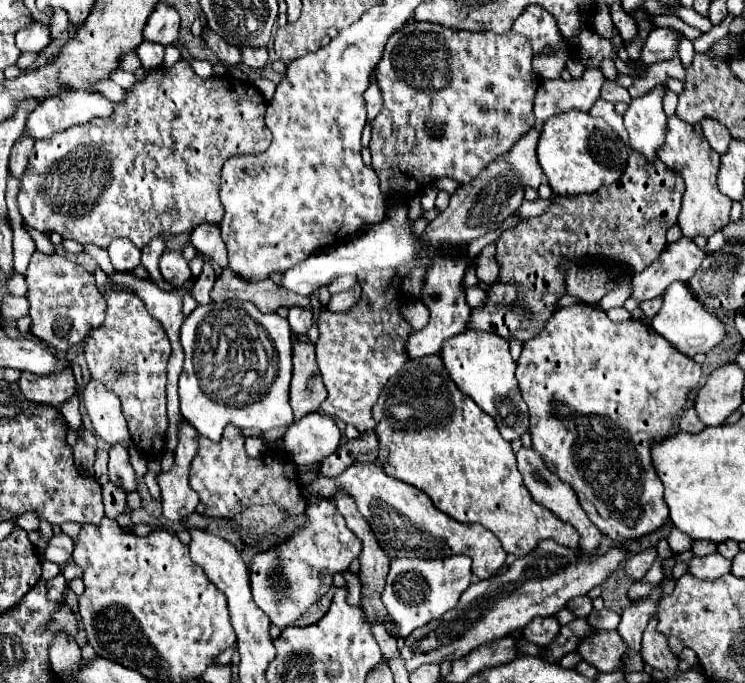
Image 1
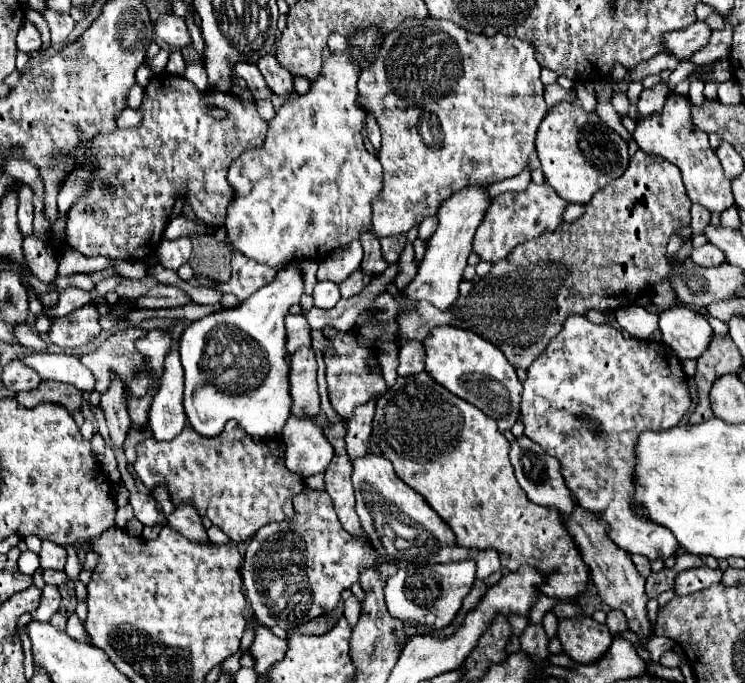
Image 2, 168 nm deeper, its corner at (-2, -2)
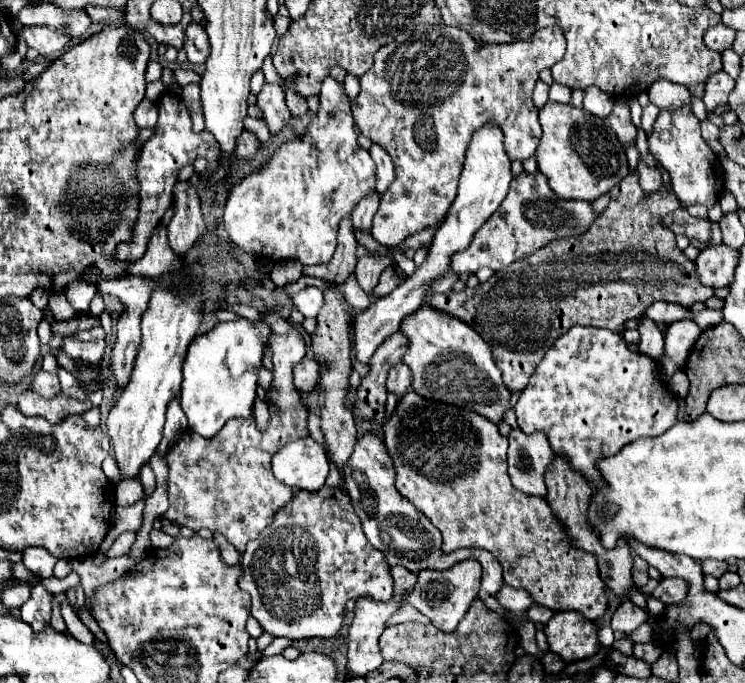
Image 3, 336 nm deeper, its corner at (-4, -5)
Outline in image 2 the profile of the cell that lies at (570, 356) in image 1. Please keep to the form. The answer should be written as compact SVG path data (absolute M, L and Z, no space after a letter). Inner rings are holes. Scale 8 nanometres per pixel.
M572 314L566 318L560 334L550 340L546 350L526 370L520 418L524 422L524 434L560 462L564 482L572 490L578 506L606 520L608 534L616 546L630 554L648 556L650 560L664 560L680 546L666 526L658 526L656 522L650 522L650 518L638 518L632 508L634 450L638 436L644 430L662 432L674 428L688 412L690 404L688 376L682 370L678 356L664 342L624 338L622 332L610 324L592 324L588 318Z

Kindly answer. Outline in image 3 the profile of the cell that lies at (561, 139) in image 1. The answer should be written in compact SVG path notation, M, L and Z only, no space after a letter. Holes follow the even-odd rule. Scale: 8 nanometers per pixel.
M546 103L540 111L542 137L536 149L538 171L546 175L548 185L562 199L594 201L616 187L630 171L626 151L612 131L608 119L594 117L584 109L562 103Z

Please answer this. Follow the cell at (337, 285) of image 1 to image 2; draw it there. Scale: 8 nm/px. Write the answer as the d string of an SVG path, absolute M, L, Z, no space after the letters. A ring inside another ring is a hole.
M316 282L314 288L314 306L318 308L332 308L340 300L340 286L334 282Z

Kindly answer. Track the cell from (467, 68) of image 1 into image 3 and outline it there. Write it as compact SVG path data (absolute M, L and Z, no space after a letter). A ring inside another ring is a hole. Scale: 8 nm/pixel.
M418 25L408 33L400 33L394 41L390 41L388 45L384 45L380 51L376 51L374 55L374 65L368 73L364 73L360 77L362 81L362 91L358 95L358 99L352 103L352 113L354 113L354 121L360 129L362 135L366 135L368 139L372 139L372 143L378 143L394 161L394 169L396 169L396 179L390 185L390 189L380 197L380 207L376 211L376 217L372 221L372 237L380 243L380 245L388 245L388 247L396 247L400 245L408 235L418 233L420 229L426 229L430 225L436 225L440 221L440 217L444 217L444 213L448 211L448 207L452 205L454 197L456 197L456 187L458 187L458 179L460 179L460 171L462 171L462 163L464 163L464 153L468 147L468 141L472 137L472 133L476 129L480 129L486 121L492 121L499 125L504 131L504 145L506 151L510 155L510 159L528 159L536 153L536 147L540 143L540 123L538 123L538 109L532 105L532 89L538 81L538 73L542 69L550 69L556 61L560 61L566 53L566 41L564 41L564 33L560 27L546 27L536 31L530 39L526 41L514 41L514 43L504 43L504 45L478 45L472 37L468 37L468 33L464 33L462 29L456 27L448 27L448 25Z

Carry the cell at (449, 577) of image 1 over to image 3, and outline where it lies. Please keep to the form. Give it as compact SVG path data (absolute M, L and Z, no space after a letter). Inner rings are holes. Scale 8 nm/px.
M476 559L460 561L446 571L420 571L416 589L414 593L408 595L406 603L414 605L422 615L426 615L436 629L450 633L456 629L456 625L466 615L470 603L476 599L480 591L480 577L482 577L482 567Z

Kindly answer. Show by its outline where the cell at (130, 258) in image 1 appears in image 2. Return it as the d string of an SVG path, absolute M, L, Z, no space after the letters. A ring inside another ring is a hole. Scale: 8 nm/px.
M115 275L103 280L96 284L96 292L98 292L100 296L104 296L104 294L107 294L108 292L115 291L122 279L121 276Z

